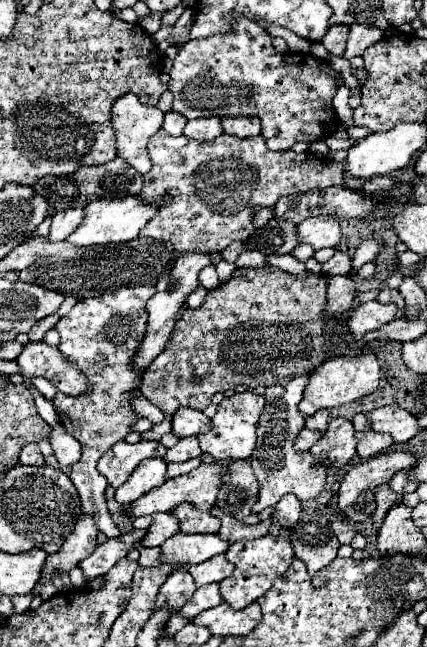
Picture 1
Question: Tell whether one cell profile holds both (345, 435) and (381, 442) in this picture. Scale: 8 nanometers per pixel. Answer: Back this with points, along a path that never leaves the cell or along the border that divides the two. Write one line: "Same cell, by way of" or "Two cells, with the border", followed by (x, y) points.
Two cells, with the border (356, 432), (356, 438), (358, 441), (356, 446), (356, 455)

